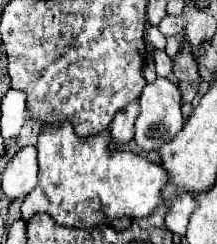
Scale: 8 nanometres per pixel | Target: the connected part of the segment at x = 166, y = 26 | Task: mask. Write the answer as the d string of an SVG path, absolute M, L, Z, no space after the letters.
M165 16L159 24L159 30L165 34L165 36L175 36L183 30L183 18L181 16Z

